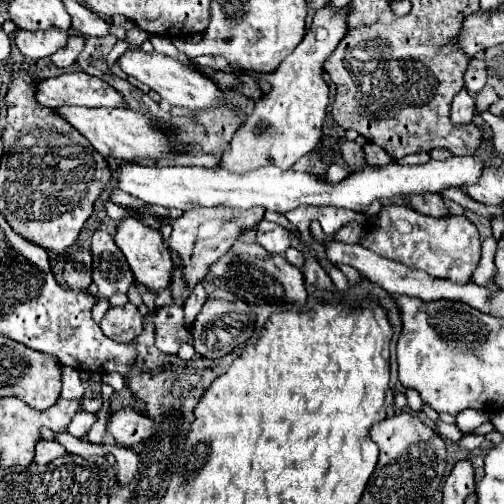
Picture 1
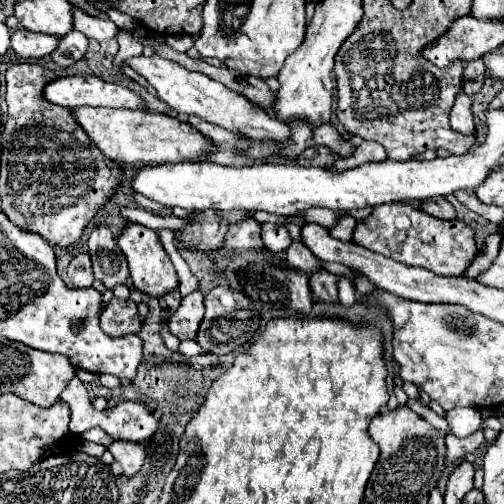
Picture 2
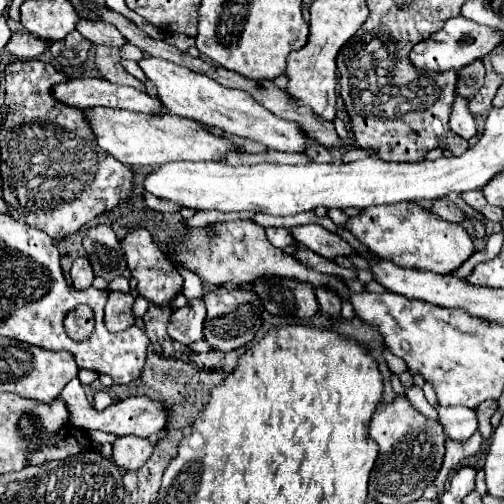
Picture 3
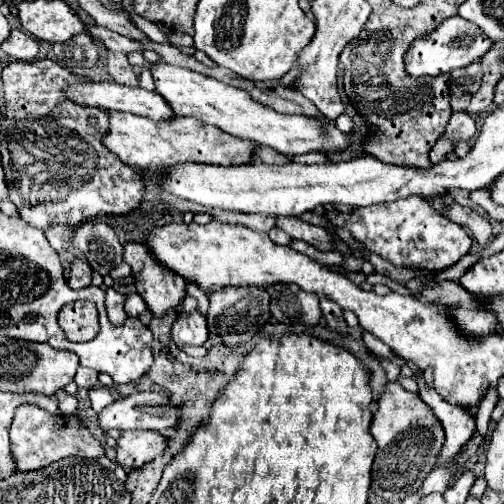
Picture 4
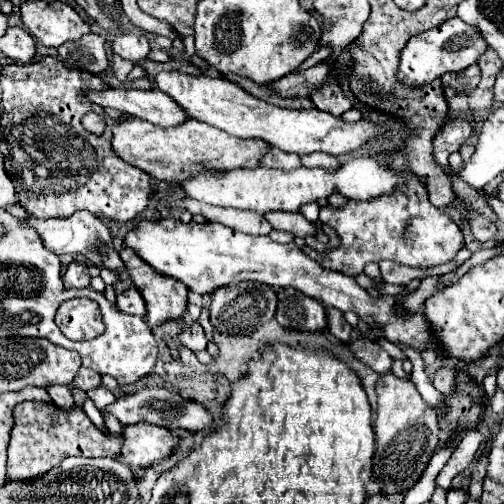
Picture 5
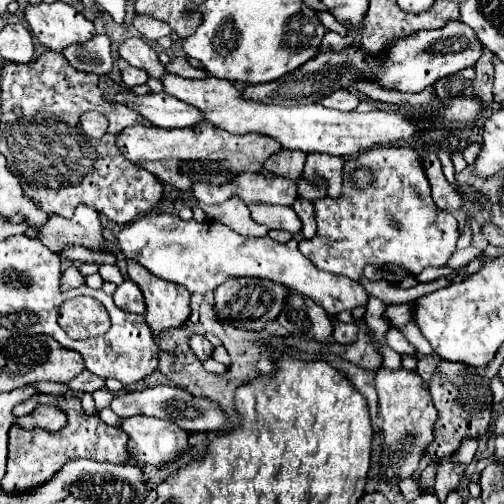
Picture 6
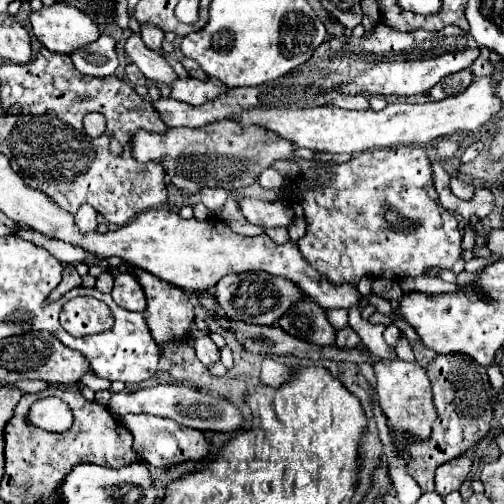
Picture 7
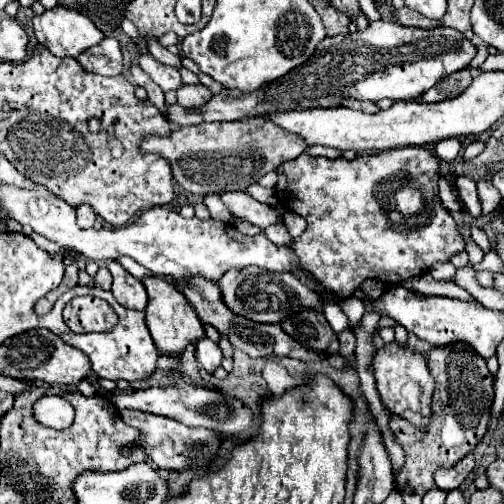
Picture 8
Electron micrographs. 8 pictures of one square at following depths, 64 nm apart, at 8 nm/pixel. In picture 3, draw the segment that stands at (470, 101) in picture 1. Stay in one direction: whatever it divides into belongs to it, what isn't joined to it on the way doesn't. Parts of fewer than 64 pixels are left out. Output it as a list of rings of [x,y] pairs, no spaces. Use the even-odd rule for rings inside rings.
[[[456,96],[456,100],[454,100],[452,116],[450,116],[450,130],[454,130],[462,138],[476,136],[476,124],[468,110],[468,100],[462,96]]]

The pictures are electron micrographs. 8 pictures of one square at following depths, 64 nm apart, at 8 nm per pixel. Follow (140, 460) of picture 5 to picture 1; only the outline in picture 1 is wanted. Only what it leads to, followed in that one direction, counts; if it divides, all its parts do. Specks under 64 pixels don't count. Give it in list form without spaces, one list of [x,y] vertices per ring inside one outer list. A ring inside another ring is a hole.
[[[112,446],[110,452],[116,456],[116,466],[118,466],[118,474],[116,474],[116,480],[120,486],[126,486],[130,484],[130,480],[136,476],[138,472],[138,464],[140,464],[140,458],[136,452],[132,452],[130,448],[124,448],[124,446]]]

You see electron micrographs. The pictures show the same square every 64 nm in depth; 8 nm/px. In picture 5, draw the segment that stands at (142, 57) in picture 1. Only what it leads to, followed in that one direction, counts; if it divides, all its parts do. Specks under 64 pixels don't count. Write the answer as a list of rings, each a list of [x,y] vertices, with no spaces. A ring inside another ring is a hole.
[[[162,70],[154,76],[154,82],[160,92],[166,92],[190,118],[216,126],[238,138],[260,138],[270,146],[280,148],[282,152],[294,154],[310,154],[310,152],[326,152],[332,156],[348,154],[374,138],[382,126],[374,126],[370,122],[358,120],[354,124],[346,124],[336,116],[330,116],[320,110],[284,110],[276,108],[268,102],[262,102],[248,92],[244,92],[234,82],[220,76],[192,76],[180,70]]]

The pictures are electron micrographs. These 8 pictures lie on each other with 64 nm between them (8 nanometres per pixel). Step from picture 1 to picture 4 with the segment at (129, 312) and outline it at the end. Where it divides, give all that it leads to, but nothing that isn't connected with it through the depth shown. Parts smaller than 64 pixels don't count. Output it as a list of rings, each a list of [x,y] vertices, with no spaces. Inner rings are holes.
[[[114,288],[106,290],[106,312],[108,312],[108,318],[112,320],[112,324],[116,324],[116,326],[124,324],[124,320],[128,318],[128,314],[124,310],[126,298],[128,298],[128,294],[118,292]]]

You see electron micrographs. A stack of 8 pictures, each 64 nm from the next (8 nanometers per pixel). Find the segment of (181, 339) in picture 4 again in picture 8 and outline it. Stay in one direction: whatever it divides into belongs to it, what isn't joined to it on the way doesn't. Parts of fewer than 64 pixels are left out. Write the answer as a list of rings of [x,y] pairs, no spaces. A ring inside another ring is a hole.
[[[200,338],[196,344],[196,358],[198,358],[200,366],[212,374],[214,368],[218,368],[222,362],[222,350],[214,340]]]

